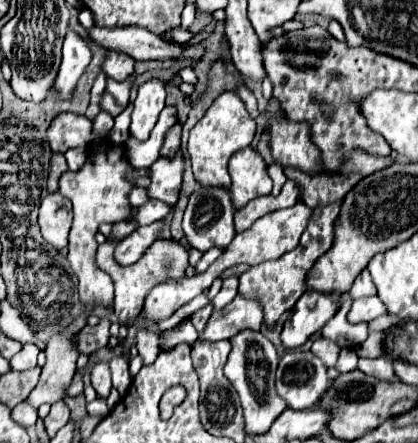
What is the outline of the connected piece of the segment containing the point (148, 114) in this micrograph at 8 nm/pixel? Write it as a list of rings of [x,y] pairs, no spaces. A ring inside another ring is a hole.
[[[156,79],[144,83],[138,89],[138,95],[134,101],[134,111],[132,111],[132,123],[130,123],[130,135],[136,141],[148,139],[152,127],[158,121],[160,111],[164,109],[164,99],[166,99],[164,85]]]

